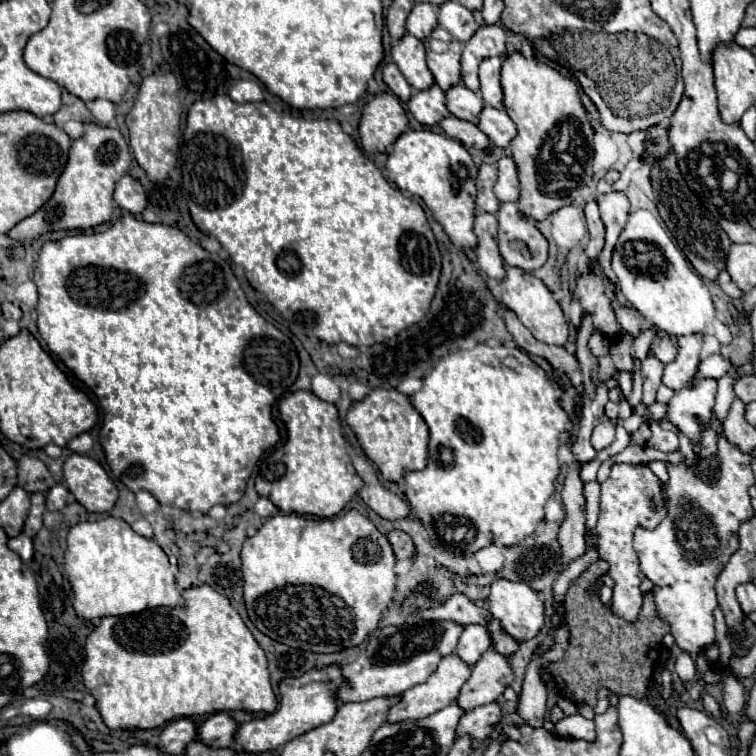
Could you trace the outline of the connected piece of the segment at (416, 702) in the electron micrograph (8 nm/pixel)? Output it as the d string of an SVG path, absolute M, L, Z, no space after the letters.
M456 655L444 657L438 663L438 669L428 677L426 683L416 685L412 689L408 689L406 693L402 693L400 701L388 709L386 723L400 723L400 721L408 721L408 719L422 719L422 717L428 717L432 713L440 711L442 707L448 707L458 697L458 691L468 681L468 677L470 677L470 667L464 661L460 661Z

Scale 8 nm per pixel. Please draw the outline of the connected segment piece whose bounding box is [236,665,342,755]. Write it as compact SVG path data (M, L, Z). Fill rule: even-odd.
M334 665L324 669L312 669L302 677L288 677L280 681L280 707L262 719L252 719L240 725L236 729L236 743L240 743L238 749L252 751L252 755L264 753L264 751L274 753L278 747L292 741L294 737L328 723L338 709L332 693L340 681L342 681L340 669Z

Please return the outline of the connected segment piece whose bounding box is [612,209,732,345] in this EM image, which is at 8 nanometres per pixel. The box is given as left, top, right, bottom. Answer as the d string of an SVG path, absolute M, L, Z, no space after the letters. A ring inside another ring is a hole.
M644 209L630 213L628 223L626 223L626 227L624 227L624 231L620 235L620 241L618 241L616 249L614 249L614 255L612 255L612 269L618 275L620 289L626 295L626 299L634 307L638 307L638 311L650 323L658 325L660 329L664 329L666 333L670 333L674 337L712 331L722 345L730 343L732 335L730 335L728 327L722 321L716 319L714 305L712 305L712 299L710 299L710 293L708 293L704 281L694 273L694 269L686 258L686 255L680 251L672 235L664 224L659 219L656 219L652 213L648 213ZM636 240L646 240L646 243L656 243L656 247L660 247L660 251L663 252L664 259L667 262L664 272L643 274L640 271L632 271L624 263L624 255L622 253L624 245Z

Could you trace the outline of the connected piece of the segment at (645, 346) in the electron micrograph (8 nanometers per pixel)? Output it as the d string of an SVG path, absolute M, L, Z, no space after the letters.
M650 327L650 329L644 329L636 339L634 339L634 345L632 345L632 357L638 357L640 361L646 357L648 349L650 349L650 343L656 335L656 329Z

